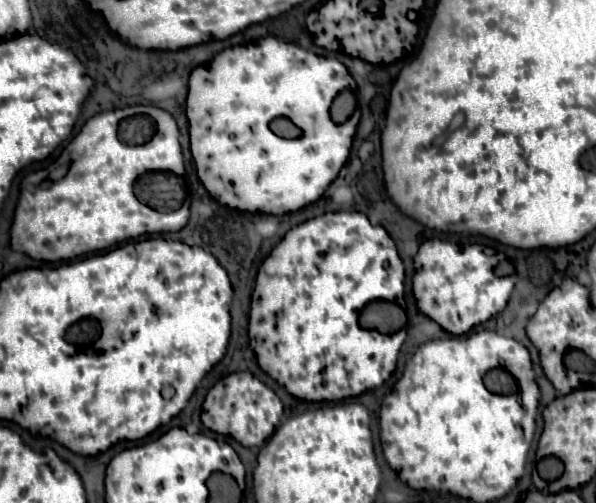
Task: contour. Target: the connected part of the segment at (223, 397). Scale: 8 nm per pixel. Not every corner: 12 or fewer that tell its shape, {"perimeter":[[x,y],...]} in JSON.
{"perimeter":[[250,372],[206,394],[202,424],[242,446],[274,434],[284,404]]}

